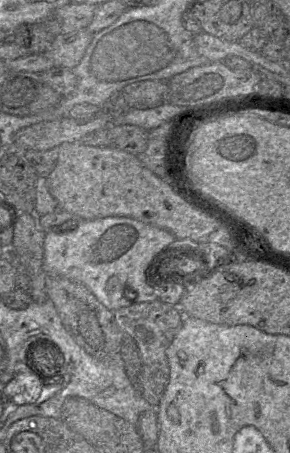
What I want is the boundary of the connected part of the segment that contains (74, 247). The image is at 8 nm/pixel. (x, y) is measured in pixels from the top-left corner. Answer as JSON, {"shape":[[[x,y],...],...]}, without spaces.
{"shape":[[[109,216],[93,220],[83,220],[80,223],[80,225],[78,225],[75,229],[68,232],[60,231],[45,232],[43,269],[49,275],[63,277],[84,285],[90,290],[90,292],[98,299],[100,303],[102,303],[109,310],[115,311],[120,308],[128,307],[134,304],[158,300],[156,291],[153,289],[152,286],[149,285],[150,269],[152,268],[153,264],[154,264],[153,266],[158,265],[157,262],[153,263],[152,259],[154,257],[157,257],[159,252],[165,249],[167,246],[169,246],[175,239],[176,239],[175,236],[168,230],[129,217]]]}

